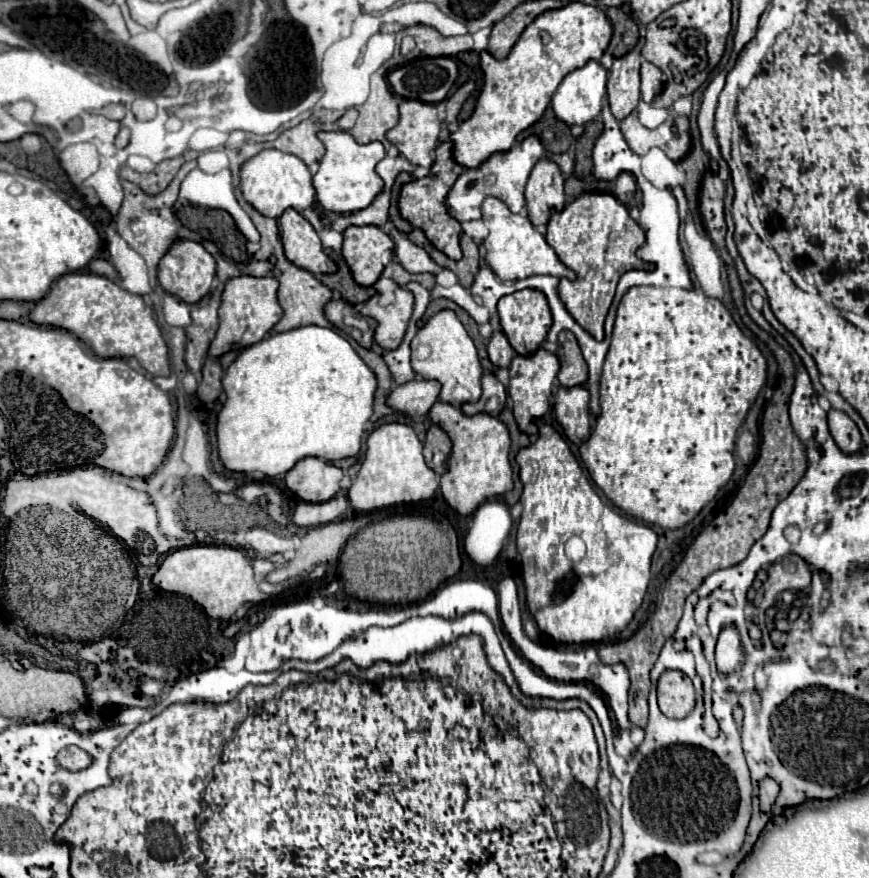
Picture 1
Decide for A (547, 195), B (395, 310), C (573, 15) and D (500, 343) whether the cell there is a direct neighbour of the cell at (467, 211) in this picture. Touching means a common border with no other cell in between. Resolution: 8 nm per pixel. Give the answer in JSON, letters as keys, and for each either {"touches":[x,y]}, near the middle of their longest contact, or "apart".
{"A":{"touches":[526,183]},"B":"apart","C":{"touches":[490,157]},"D":"apart"}

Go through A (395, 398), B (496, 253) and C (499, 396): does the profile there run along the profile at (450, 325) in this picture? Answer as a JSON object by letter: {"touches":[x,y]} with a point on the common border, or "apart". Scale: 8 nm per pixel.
{"A":{"touches":[437,381]},"B":"apart","C":{"touches":[480,395]}}

